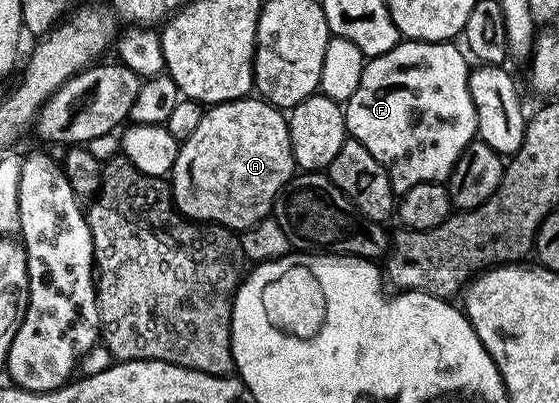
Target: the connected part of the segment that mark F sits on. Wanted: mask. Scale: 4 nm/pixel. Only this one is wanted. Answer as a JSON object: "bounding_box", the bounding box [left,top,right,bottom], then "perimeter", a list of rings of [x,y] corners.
{"bounding_box":[344,41,478,192],"perimeter":[[[399,41],[396,48],[378,58],[369,59],[363,65],[360,84],[344,103],[349,137],[364,144],[364,148],[368,148],[368,152],[380,160],[396,192],[404,192],[421,182],[445,183],[464,148],[475,141],[478,117],[470,95],[471,67],[466,66],[467,55],[454,45],[453,41]]]}

